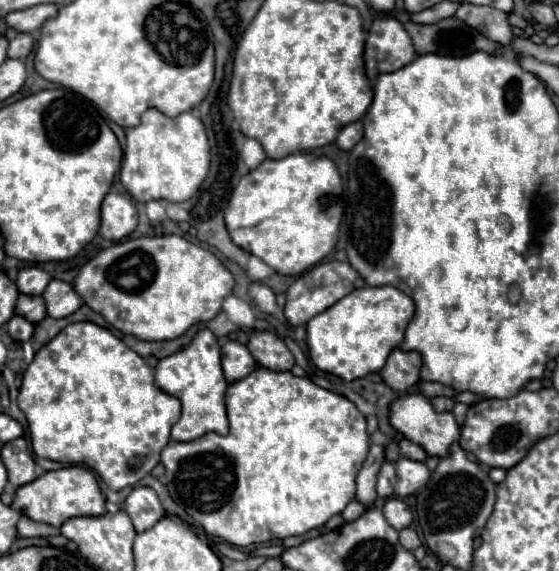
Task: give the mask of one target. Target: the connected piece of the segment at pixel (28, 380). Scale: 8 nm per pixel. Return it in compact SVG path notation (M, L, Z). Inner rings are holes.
M93 322L69 324L35 354L33 362L29 364L23 376L17 402L25 418L29 412L27 422L31 432L31 446L39 458L63 464L83 464L97 472L111 490L123 490L127 486L137 484L157 466L161 450L169 442L169 432L181 416L181 402L165 394L163 390L155 388L153 368L147 366L143 358L137 352L133 352L121 338Z

